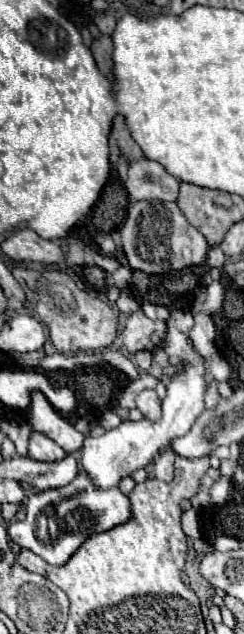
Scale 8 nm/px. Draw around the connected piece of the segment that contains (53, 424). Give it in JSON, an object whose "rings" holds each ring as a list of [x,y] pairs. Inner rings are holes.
{"rings":[[[38,391],[32,393],[32,407],[28,413],[28,425],[32,427],[32,431],[44,433],[52,441],[56,441],[66,453],[74,453],[82,447],[84,435],[78,433],[64,417],[60,417],[50,407],[46,397]]]}

